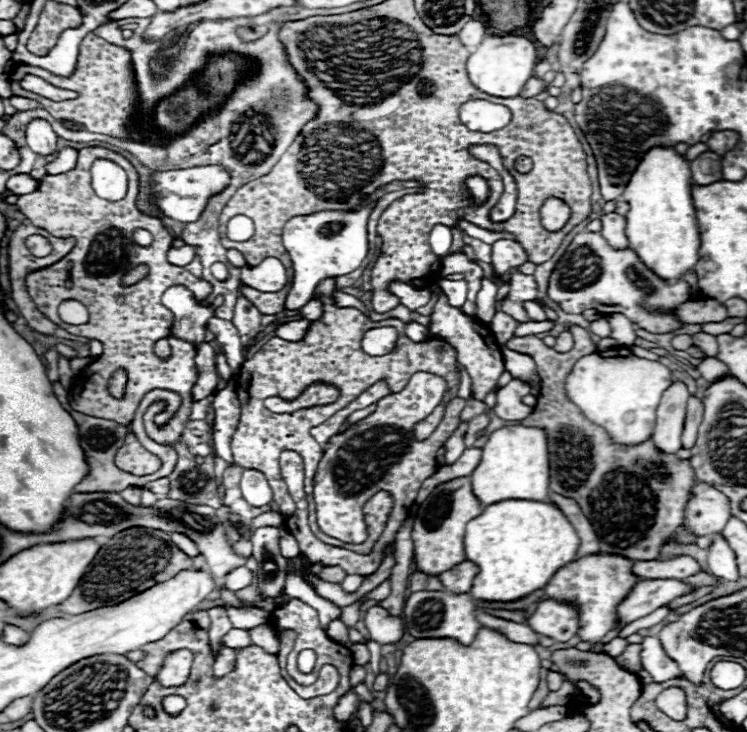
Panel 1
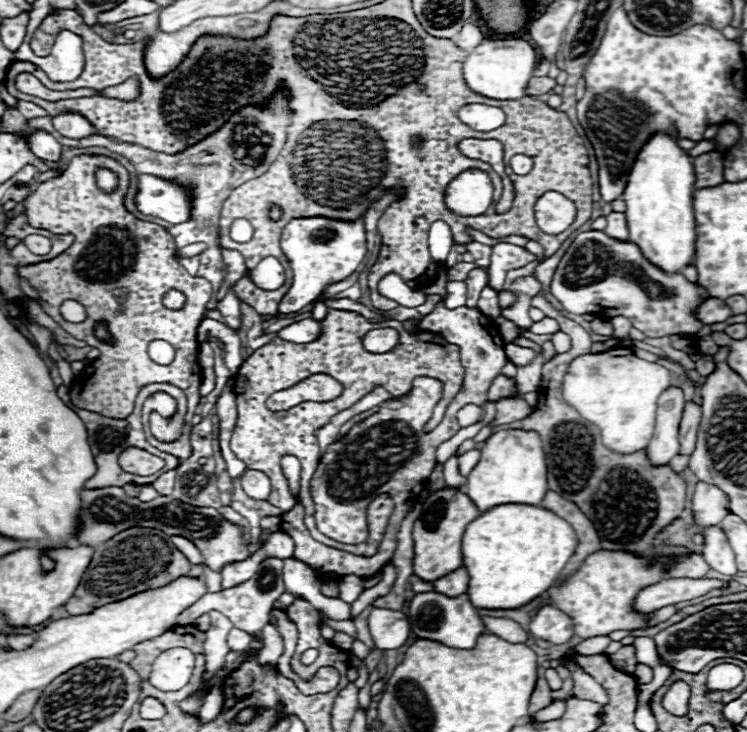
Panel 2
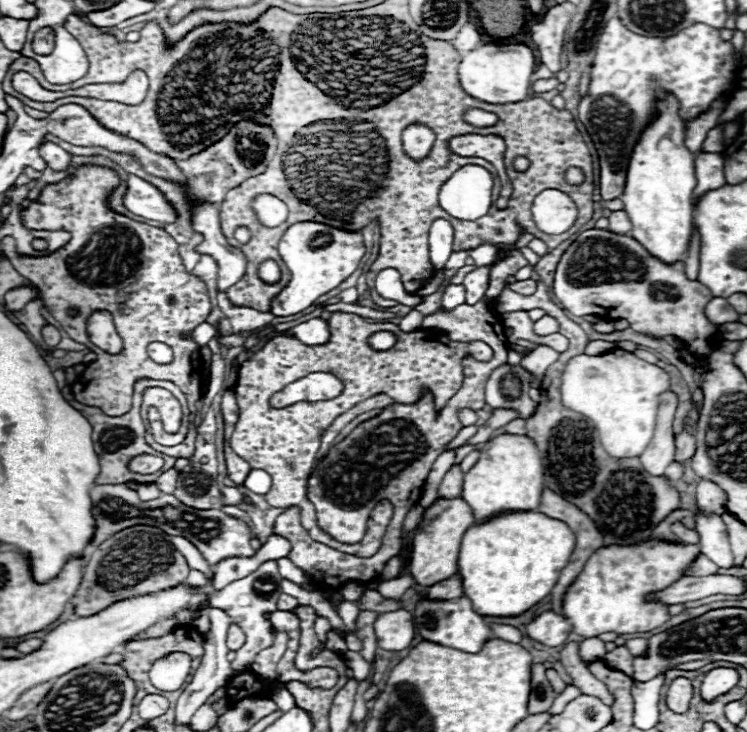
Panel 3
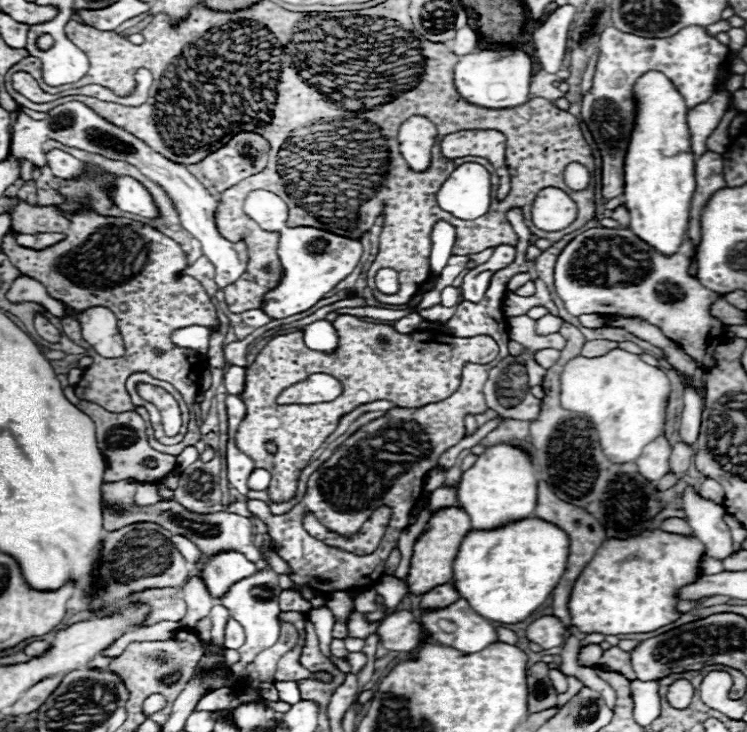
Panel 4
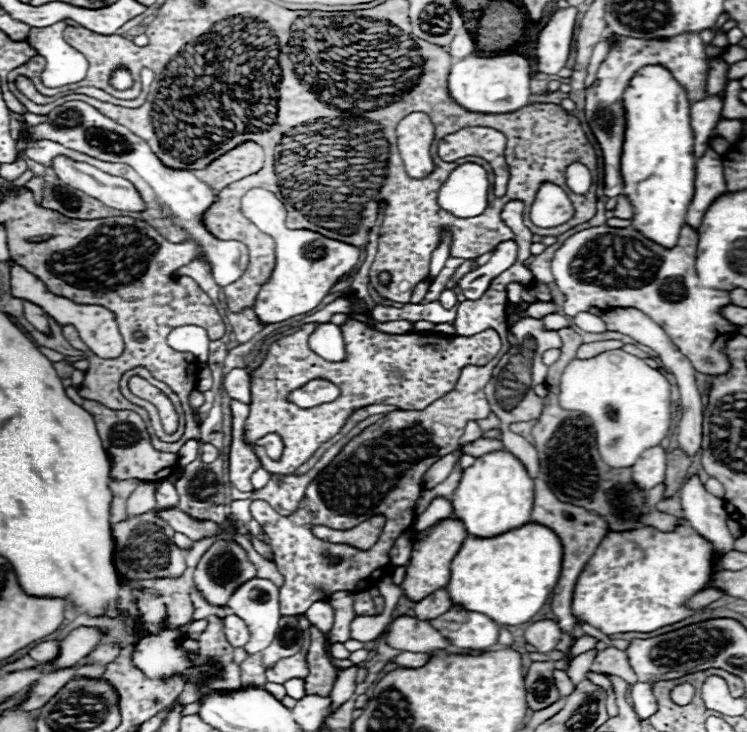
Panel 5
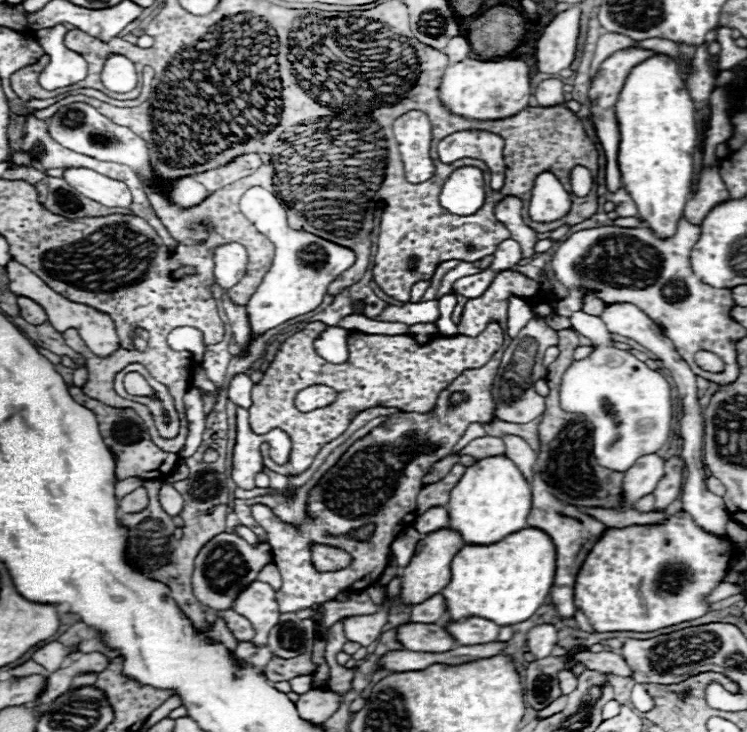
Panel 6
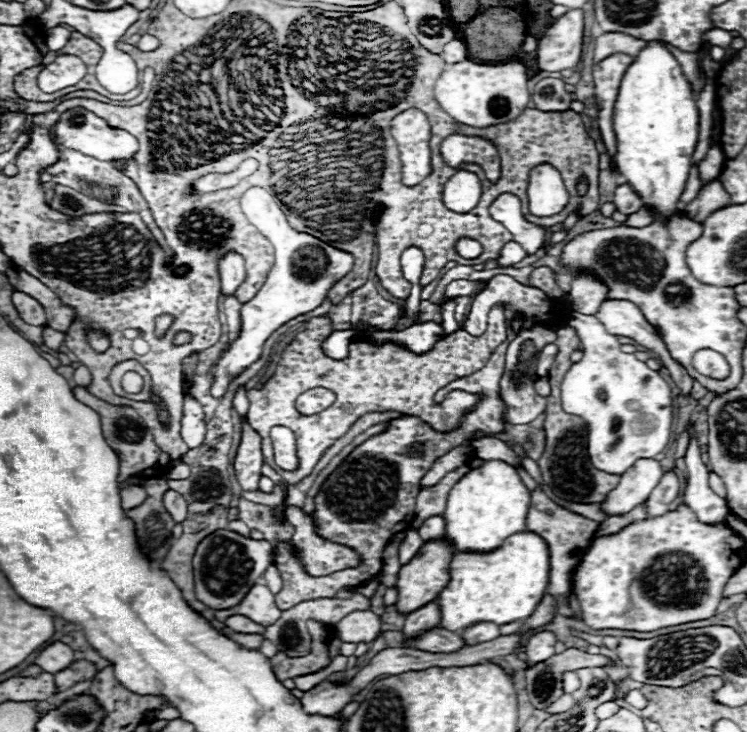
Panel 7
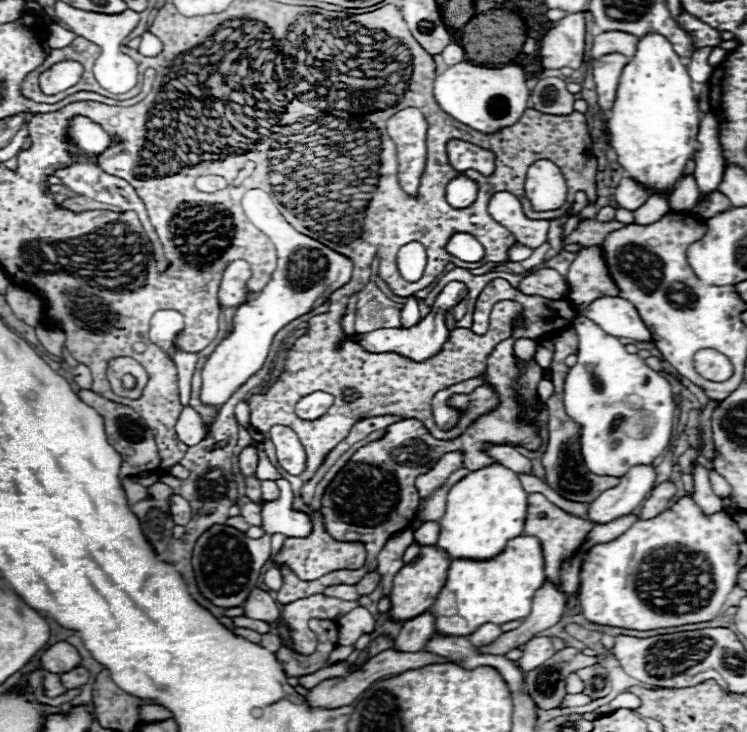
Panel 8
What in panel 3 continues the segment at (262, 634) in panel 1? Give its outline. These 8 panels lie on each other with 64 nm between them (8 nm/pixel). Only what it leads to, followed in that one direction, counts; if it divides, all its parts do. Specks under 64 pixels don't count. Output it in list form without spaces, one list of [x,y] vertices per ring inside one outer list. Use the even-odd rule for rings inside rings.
[[[274,632],[274,644],[256,656],[252,670],[262,680],[274,680],[276,678],[276,664],[282,658],[282,654],[286,652],[286,644],[288,644],[288,634],[286,632]]]

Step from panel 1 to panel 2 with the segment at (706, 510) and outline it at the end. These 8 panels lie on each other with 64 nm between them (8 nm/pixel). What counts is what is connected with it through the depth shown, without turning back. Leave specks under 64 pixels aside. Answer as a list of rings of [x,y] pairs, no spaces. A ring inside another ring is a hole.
[[[698,482],[694,496],[692,496],[692,512],[694,512],[694,524],[698,528],[710,528],[720,526],[726,514],[730,514],[728,508],[728,496],[706,482]]]

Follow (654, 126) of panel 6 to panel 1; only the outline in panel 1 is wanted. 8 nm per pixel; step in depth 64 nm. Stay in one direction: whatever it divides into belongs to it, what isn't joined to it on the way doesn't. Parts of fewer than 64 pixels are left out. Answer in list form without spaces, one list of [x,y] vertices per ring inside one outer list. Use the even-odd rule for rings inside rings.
[[[652,148],[644,154],[630,178],[622,198],[630,204],[626,214],[626,238],[638,258],[664,282],[678,282],[684,274],[694,272],[700,258],[700,232],[690,196],[692,174],[688,160],[672,148]]]

